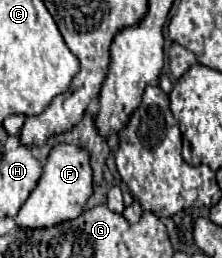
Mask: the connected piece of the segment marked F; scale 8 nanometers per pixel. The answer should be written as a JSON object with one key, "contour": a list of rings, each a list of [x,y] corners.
{"contour":[[[56,144],[44,164],[38,186],[16,214],[20,228],[46,228],[64,220],[72,220],[82,214],[88,198],[94,192],[94,178],[90,166],[90,152],[82,144]]]}

